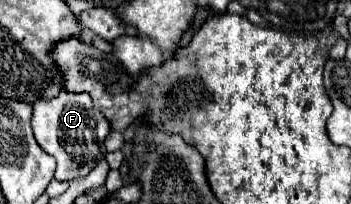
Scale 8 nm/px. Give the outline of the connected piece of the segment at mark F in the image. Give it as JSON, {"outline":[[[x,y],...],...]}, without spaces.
{"outline":[[[61,92],[61,96],[53,100],[37,100],[37,104],[33,104],[33,134],[37,144],[57,160],[55,178],[75,180],[87,176],[97,162],[105,158],[109,122],[93,106],[89,96]]]}

